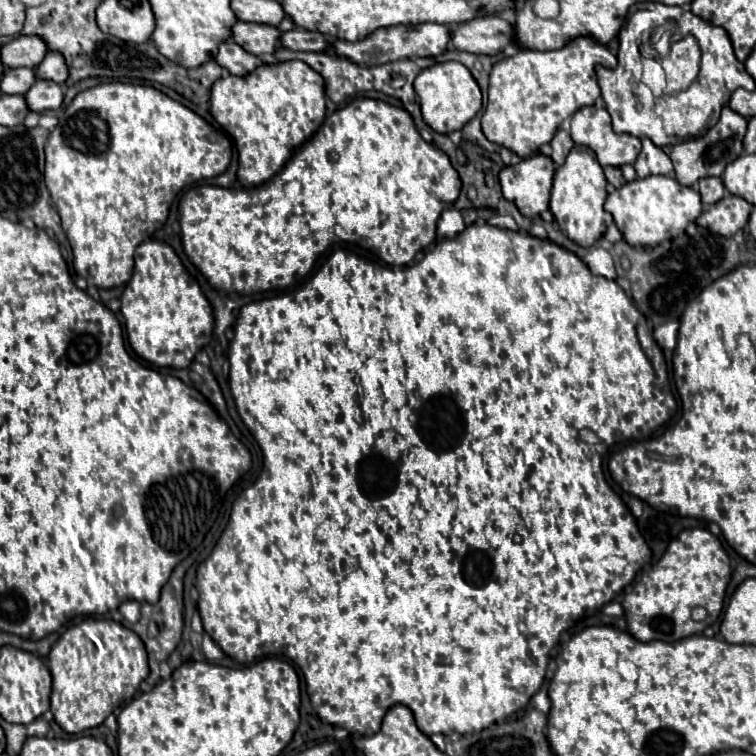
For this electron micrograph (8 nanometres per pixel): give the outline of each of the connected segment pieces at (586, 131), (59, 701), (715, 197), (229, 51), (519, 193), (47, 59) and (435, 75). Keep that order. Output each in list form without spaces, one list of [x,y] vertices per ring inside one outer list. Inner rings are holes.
[[[596,106],[580,108],[572,116],[570,134],[576,144],[592,148],[602,166],[632,164],[642,146],[632,134],[616,134],[608,110]]]
[[[98,618],[70,626],[52,646],[48,668],[52,674],[50,710],[58,726],[70,734],[100,726],[124,700],[136,696],[140,682],[150,674],[140,636],[114,620]]]
[[[712,176],[712,178],[702,178],[702,180],[698,182],[698,192],[702,194],[702,202],[704,202],[704,204],[714,204],[714,202],[718,202],[720,198],[724,198],[726,188],[724,188],[722,178]]]
[[[222,42],[218,46],[218,52],[214,56],[216,64],[220,68],[226,68],[230,74],[234,76],[246,76],[250,74],[256,66],[260,66],[262,62],[254,56],[254,54],[248,54],[246,50],[242,50],[236,42]]]
[[[544,154],[524,158],[500,172],[502,194],[506,200],[514,202],[524,216],[538,216],[548,210],[554,172],[556,164]]]
[[[48,52],[44,56],[44,62],[40,62],[40,66],[34,68],[36,76],[42,80],[52,80],[56,84],[64,84],[68,78],[68,68],[64,64],[62,54],[58,52]]]
[[[436,62],[436,64],[424,68],[418,74],[418,78],[414,80],[414,90],[420,98],[424,122],[440,134],[450,134],[454,130],[462,130],[462,126],[466,122],[470,122],[482,106],[480,86],[472,78],[470,70],[460,62]]]

